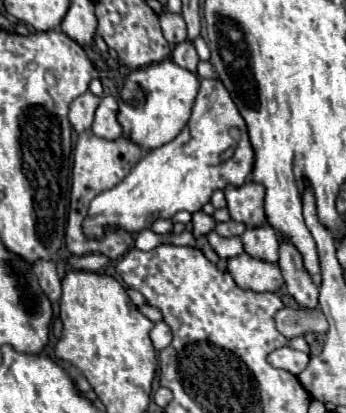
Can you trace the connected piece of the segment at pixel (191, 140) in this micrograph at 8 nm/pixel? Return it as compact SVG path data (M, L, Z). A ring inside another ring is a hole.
M202 79L192 117L180 135L148 151L118 185L100 193L90 203L84 233L88 237L100 237L108 225L120 225L136 233L148 229L158 217L172 217L182 209L190 213L200 211L216 189L246 183L254 159L256 153L252 153L244 117L240 117L228 89L224 89L220 79Z

